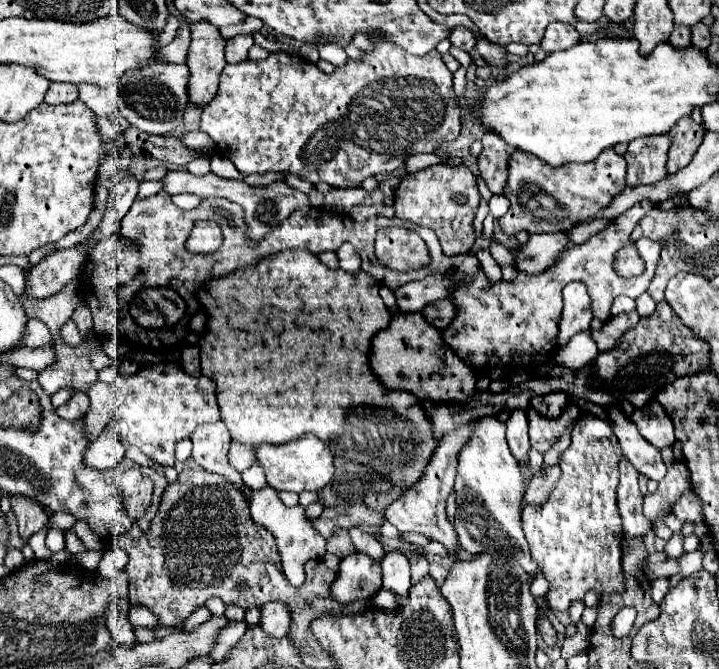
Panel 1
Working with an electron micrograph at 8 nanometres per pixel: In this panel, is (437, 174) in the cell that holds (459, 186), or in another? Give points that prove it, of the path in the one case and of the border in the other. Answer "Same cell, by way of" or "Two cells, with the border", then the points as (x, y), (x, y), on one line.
Same cell, by way of (449, 186)

